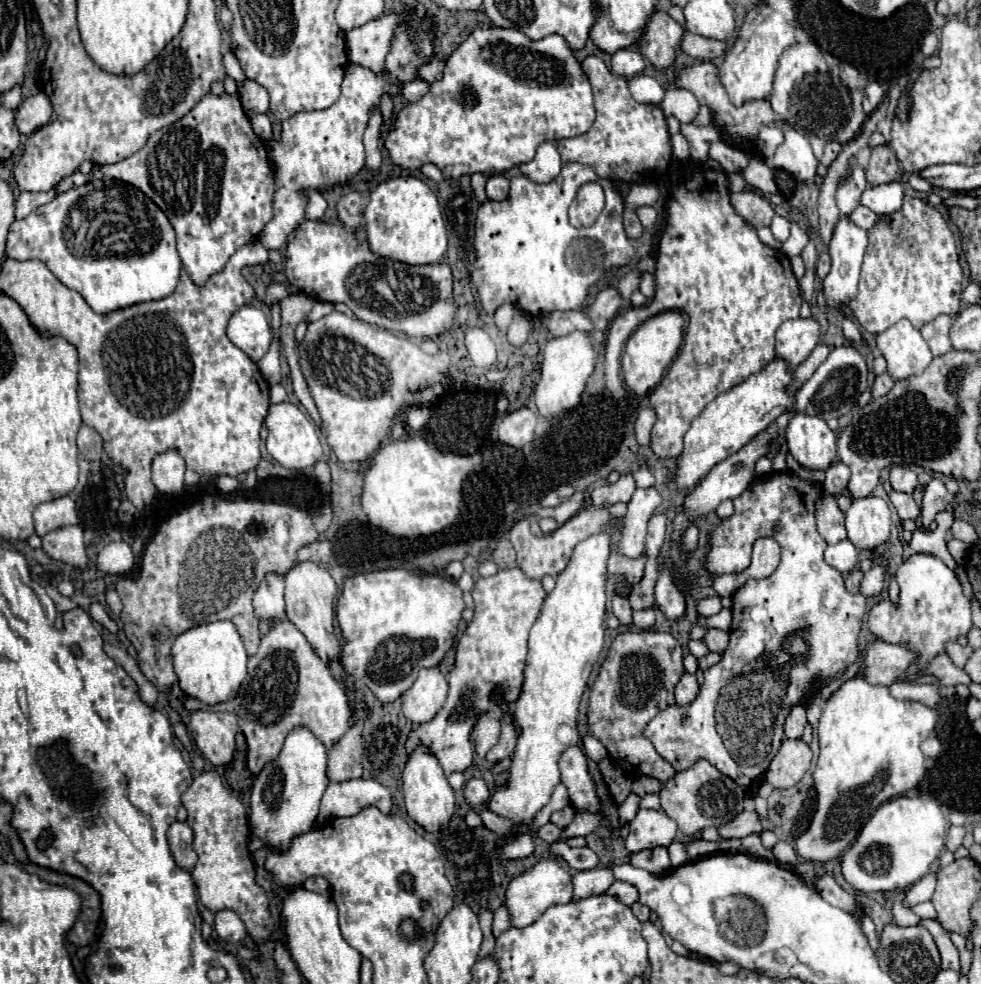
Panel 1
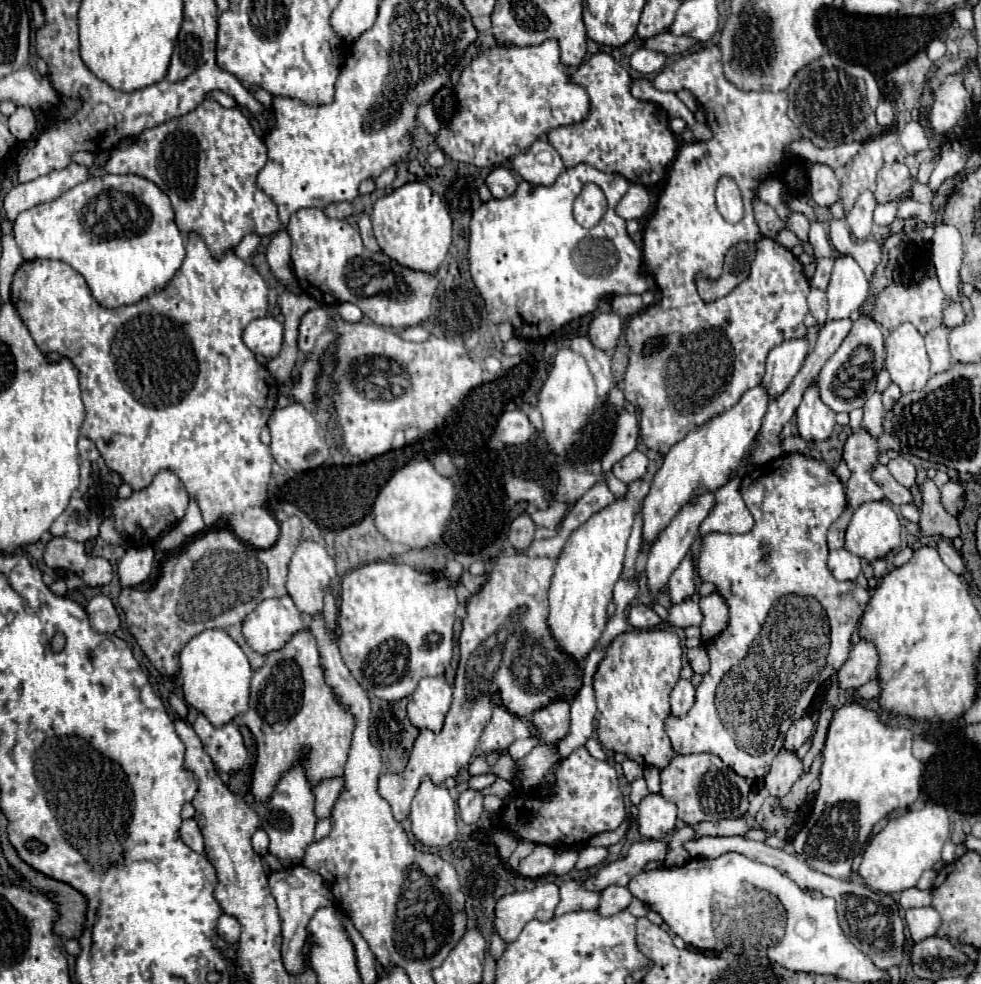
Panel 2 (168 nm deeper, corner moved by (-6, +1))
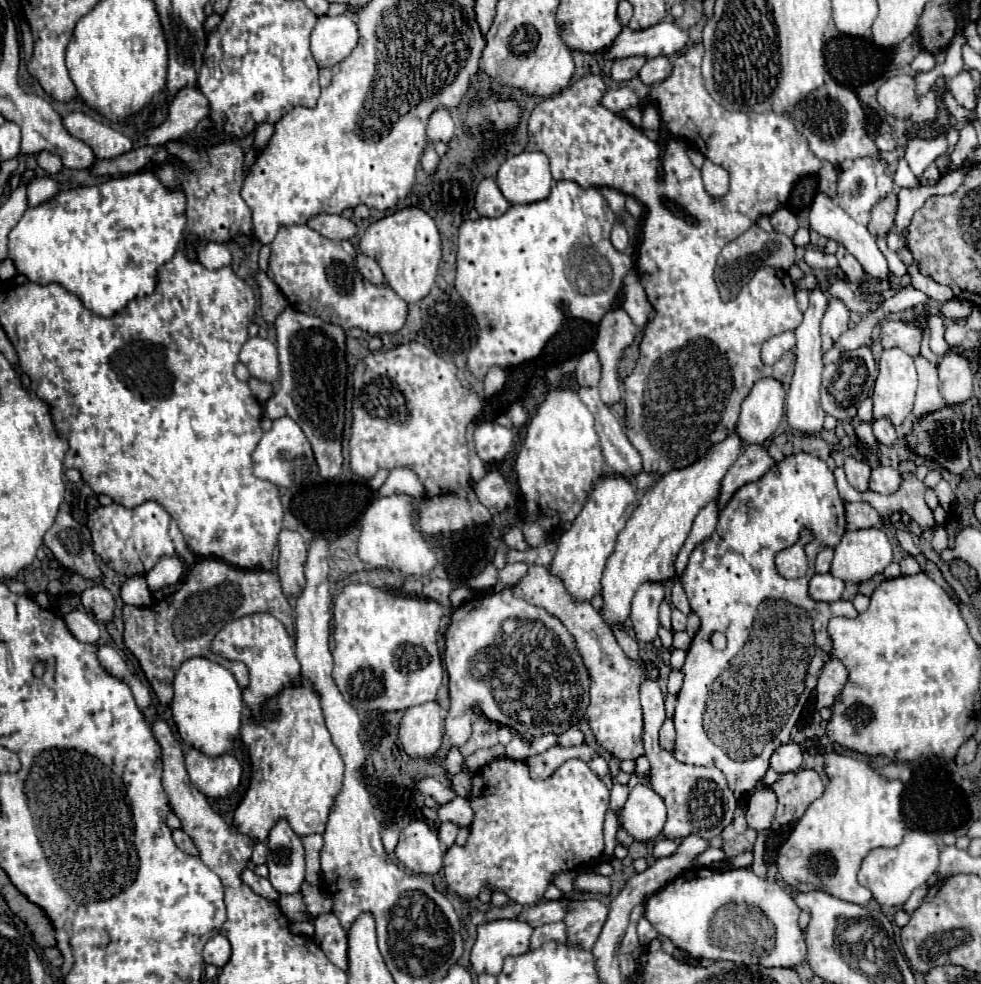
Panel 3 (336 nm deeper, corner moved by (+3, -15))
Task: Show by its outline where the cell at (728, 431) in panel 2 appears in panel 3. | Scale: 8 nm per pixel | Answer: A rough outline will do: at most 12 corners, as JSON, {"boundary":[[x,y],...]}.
{"boundary":[[743,440],[645,492],[603,572],[609,624],[623,624],[647,580],[673,564],[695,516],[719,498]]}

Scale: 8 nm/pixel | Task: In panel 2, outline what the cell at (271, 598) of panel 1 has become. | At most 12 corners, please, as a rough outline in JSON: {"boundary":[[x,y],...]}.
{"boundary":[[290,596],[260,602],[242,622],[262,656],[280,650],[304,620]]}

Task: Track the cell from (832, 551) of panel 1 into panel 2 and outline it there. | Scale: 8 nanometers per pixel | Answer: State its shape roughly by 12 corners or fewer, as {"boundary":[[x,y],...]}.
{"boundary":[[832,550],[828,570],[836,580],[856,580],[860,558]]}

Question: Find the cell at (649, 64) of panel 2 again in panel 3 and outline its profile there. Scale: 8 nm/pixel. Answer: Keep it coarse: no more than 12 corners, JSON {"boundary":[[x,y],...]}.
{"boundary":[[665,56],[647,60],[639,70],[645,86],[665,80],[671,62]]}

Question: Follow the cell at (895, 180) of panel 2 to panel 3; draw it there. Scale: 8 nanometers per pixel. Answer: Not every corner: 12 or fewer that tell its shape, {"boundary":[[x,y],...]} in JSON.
{"boundary":[[897,194],[873,206],[867,224],[873,236],[887,236],[897,212]]}

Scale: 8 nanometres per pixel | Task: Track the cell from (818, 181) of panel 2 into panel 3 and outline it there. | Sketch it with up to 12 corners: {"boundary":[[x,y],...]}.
{"boundary":[[823,192],[811,204],[811,230],[833,238],[863,270],[887,278],[873,236]]}

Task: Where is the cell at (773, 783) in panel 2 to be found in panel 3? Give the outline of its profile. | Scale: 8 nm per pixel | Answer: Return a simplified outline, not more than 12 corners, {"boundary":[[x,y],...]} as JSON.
{"boundary":[[769,786],[753,792],[747,822],[755,830],[771,826],[777,796]]}

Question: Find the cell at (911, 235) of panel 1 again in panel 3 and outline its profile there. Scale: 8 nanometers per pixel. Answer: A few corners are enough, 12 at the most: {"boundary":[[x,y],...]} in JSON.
{"boundary":[[883,320],[883,348],[917,356],[923,340],[919,322]]}

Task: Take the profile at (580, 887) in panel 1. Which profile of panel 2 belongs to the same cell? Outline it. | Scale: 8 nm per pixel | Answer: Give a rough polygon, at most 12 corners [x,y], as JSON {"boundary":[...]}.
{"boundary":[[586,876],[560,886],[560,902],[554,916],[578,910],[596,910],[596,892],[580,884]]}

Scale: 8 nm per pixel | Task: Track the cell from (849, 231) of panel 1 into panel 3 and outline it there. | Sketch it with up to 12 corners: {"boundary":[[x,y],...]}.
{"boundary":[[831,298],[821,322],[823,350],[849,328],[849,308]]}

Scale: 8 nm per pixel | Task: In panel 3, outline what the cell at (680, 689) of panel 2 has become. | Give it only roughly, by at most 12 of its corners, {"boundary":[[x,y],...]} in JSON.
{"boundary":[[665,718],[659,744],[665,750],[673,750],[675,728],[673,718]]}

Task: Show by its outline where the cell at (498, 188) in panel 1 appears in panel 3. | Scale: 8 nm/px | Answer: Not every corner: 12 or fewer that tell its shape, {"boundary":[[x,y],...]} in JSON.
{"boundary":[[493,178],[477,186],[475,210],[479,216],[501,216],[509,202]]}

